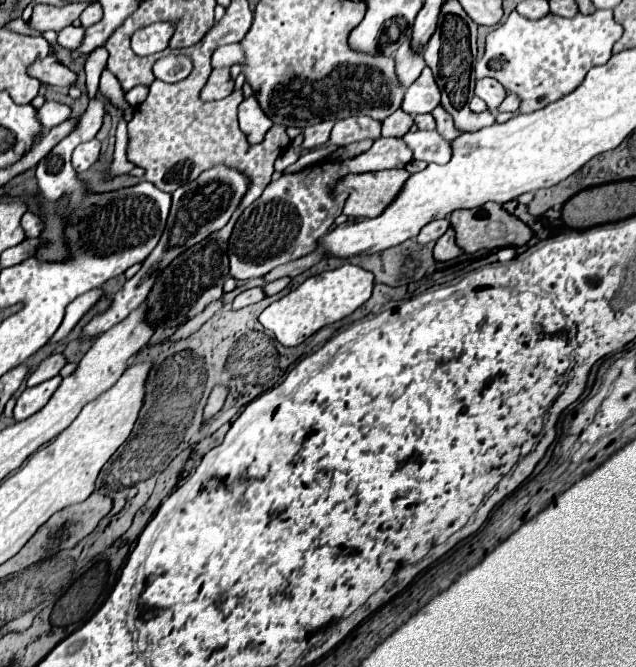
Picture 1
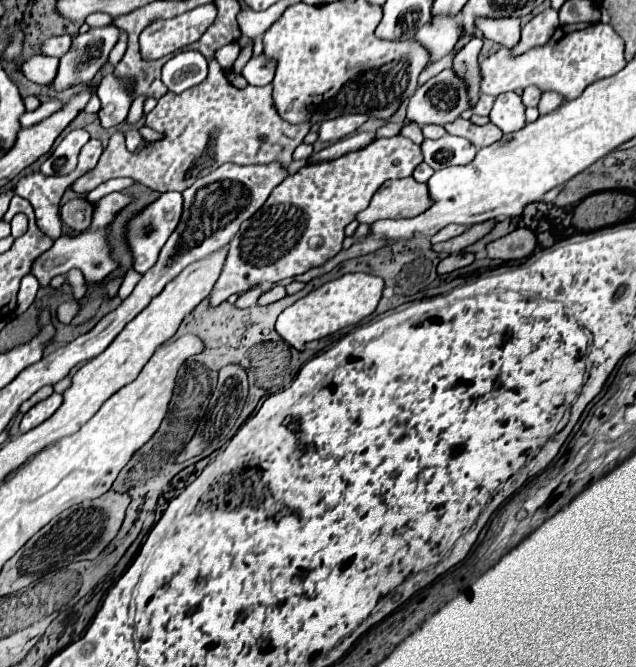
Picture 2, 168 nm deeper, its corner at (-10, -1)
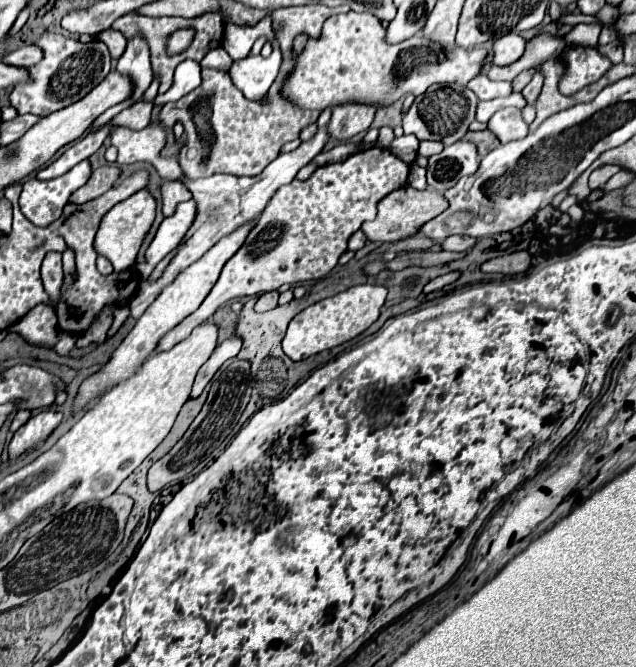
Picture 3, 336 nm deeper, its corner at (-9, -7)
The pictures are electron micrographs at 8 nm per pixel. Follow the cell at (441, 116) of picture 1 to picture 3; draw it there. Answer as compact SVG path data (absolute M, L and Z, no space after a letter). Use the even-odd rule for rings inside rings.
M484 129L484 131L468 131L464 135L464 139L466 141L472 141L478 147L478 155L480 157L484 157L486 153L490 153L492 149L496 149L500 145L500 141L488 129Z

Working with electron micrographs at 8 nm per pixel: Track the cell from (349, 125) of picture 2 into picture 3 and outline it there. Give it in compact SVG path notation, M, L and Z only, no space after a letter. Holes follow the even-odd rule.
M340 105L332 111L332 119L328 123L330 139L348 141L366 131L374 119L374 113L376 109L372 105Z

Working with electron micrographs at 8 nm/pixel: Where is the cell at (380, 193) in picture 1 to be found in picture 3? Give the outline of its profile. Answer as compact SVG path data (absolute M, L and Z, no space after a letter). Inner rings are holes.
M400 187L400 189L392 191L392 193L388 193L388 197L378 203L376 219L370 221L370 223L368 221L362 223L362 231L366 233L366 237L370 241L378 241L378 243L398 241L398 239L404 239L408 235L416 235L418 225L434 219L446 207L448 207L448 201L438 191L430 191L430 189L418 191L414 187Z

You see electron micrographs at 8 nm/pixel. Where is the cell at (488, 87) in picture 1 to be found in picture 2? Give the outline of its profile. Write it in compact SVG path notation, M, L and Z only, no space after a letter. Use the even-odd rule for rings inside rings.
M517 93L499 95L491 113L491 123L495 123L503 133L513 133L525 127L525 105Z

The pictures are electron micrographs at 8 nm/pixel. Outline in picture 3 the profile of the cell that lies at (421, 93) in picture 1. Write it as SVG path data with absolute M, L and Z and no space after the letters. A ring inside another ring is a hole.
M434 83L426 89L426 93L418 95L412 103L412 107L406 111L402 119L402 129L404 133L414 133L420 141L432 139L432 141L442 141L444 145L452 145L462 135L468 131L468 125L474 121L476 115L476 103L478 99L474 93L458 83Z

